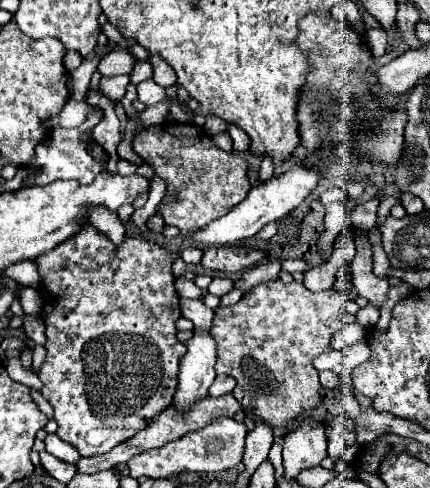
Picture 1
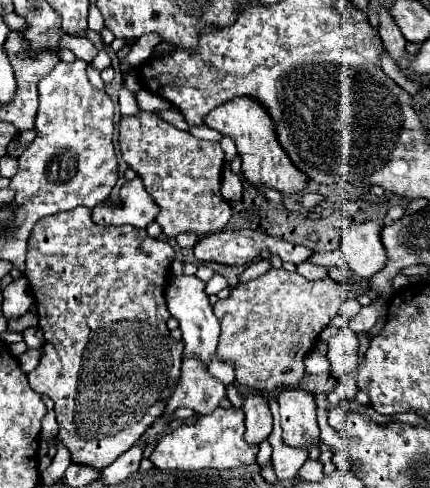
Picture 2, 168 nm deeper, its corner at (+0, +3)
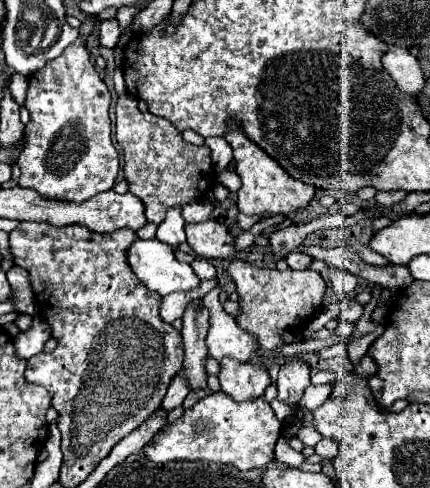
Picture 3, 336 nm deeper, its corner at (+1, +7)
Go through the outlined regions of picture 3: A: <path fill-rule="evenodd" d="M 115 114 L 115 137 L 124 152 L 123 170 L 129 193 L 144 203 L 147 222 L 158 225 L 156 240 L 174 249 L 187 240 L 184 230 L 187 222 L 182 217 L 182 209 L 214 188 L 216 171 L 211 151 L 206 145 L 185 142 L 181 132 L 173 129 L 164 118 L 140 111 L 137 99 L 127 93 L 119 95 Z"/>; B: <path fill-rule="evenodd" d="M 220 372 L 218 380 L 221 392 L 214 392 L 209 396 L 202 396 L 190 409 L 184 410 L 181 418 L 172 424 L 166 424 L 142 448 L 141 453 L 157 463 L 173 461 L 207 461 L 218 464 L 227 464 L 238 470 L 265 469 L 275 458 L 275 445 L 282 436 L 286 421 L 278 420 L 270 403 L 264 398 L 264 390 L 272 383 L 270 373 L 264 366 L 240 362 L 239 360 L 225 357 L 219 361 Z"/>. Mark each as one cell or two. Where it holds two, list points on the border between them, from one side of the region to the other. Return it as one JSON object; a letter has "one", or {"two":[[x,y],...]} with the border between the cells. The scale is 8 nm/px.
{"A":{"two":[[181,209],[177,204],[170,207],[159,225]]},"B":{"two":[[221,391],[237,400],[263,395]]}}

